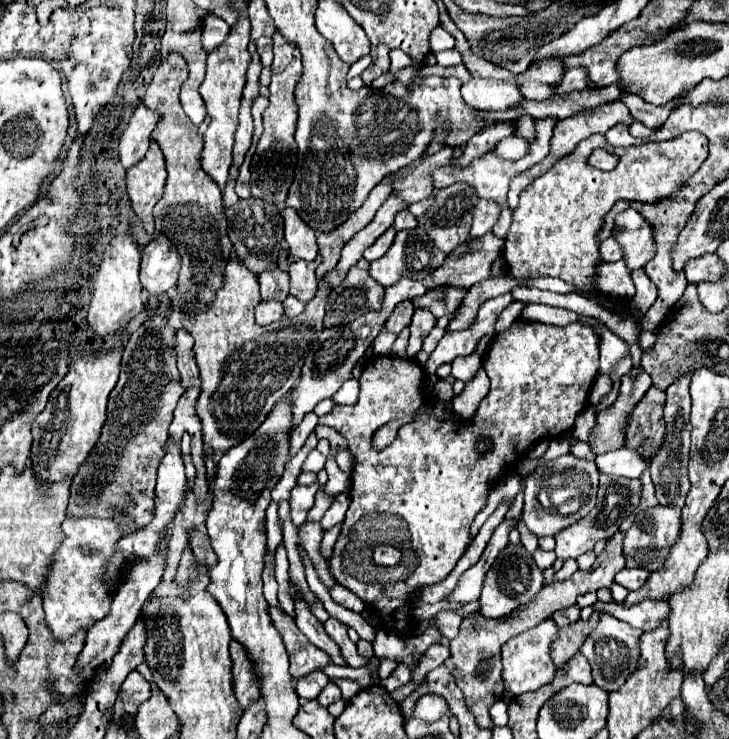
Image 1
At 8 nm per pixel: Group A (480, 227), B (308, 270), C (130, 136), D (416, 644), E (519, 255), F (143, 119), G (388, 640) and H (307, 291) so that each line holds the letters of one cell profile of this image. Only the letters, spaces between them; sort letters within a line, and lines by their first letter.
A
B H
C F
D G
E

